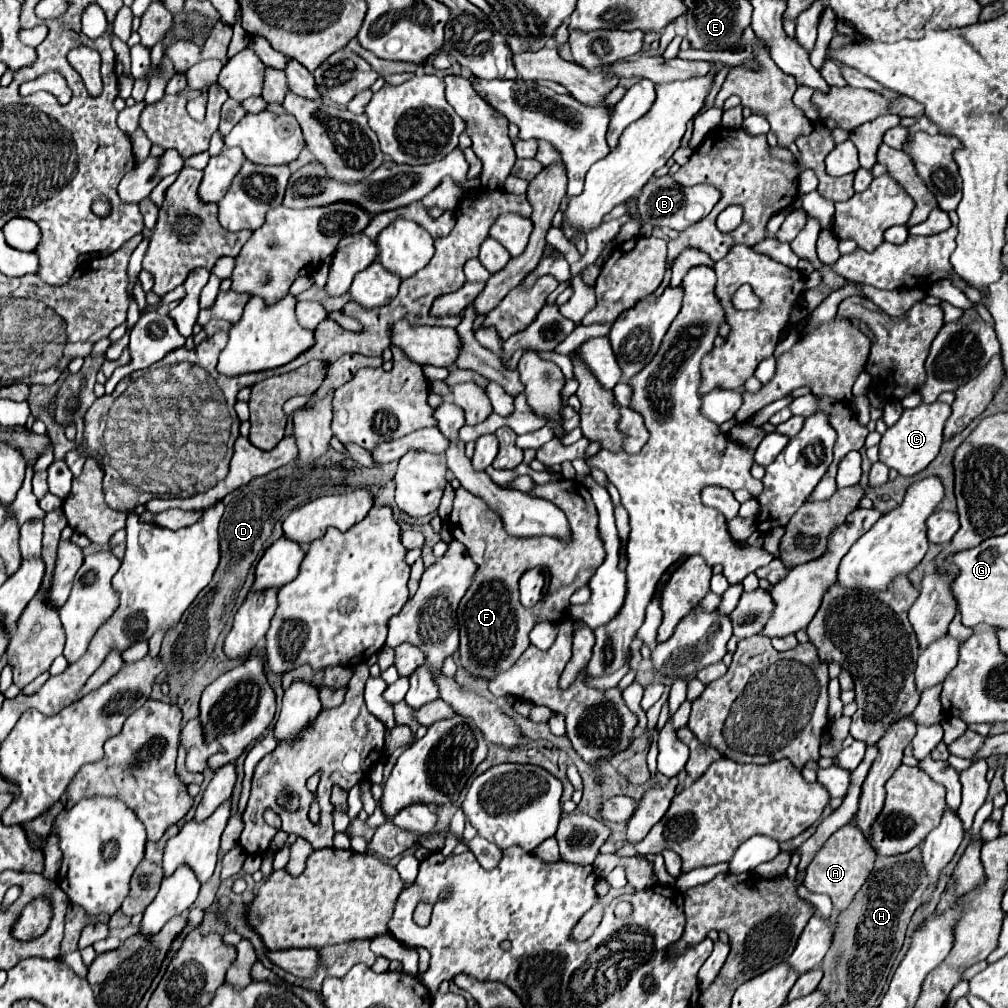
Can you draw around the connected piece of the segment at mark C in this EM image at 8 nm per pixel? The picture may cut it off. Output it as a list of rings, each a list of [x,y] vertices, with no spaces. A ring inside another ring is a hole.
[[[943,402],[919,404],[913,410],[905,410],[895,426],[887,428],[879,442],[879,460],[889,468],[897,470],[901,476],[915,476],[925,470],[929,462],[937,456],[943,442],[943,426],[951,414],[951,406]]]

